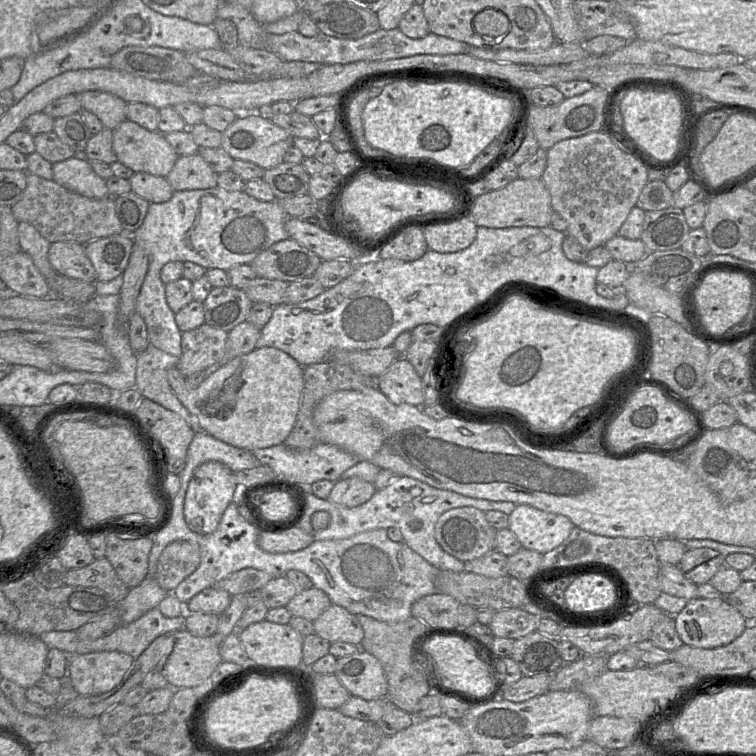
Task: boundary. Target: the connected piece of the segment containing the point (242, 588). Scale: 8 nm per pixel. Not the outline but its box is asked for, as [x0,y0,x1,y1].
[212,568,273,596]

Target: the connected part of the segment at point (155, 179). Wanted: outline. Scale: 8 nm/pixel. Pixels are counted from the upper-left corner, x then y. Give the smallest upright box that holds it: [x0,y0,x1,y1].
[129,172,174,203]

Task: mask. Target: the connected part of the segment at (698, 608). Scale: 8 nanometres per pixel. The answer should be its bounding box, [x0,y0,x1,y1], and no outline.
[674,597,749,648]

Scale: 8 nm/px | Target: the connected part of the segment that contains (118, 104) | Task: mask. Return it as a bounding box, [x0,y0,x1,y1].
[77,91,127,130]

